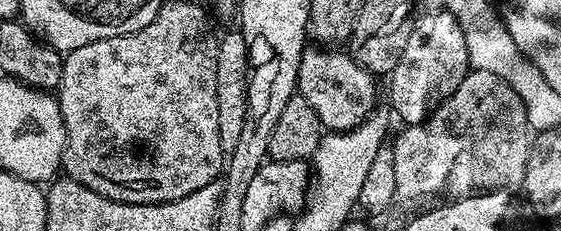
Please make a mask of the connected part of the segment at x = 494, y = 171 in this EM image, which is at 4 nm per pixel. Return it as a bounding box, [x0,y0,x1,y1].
[392,69,532,199]

